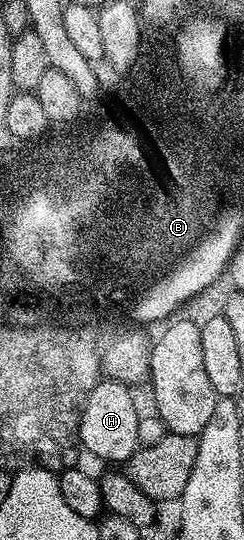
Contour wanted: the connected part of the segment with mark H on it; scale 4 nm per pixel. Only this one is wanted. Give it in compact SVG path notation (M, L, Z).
M99 380L86 395L81 408L78 426L78 441L81 449L103 458L106 462L125 464L139 449L138 442L138 406L130 395L131 387L124 382Z

